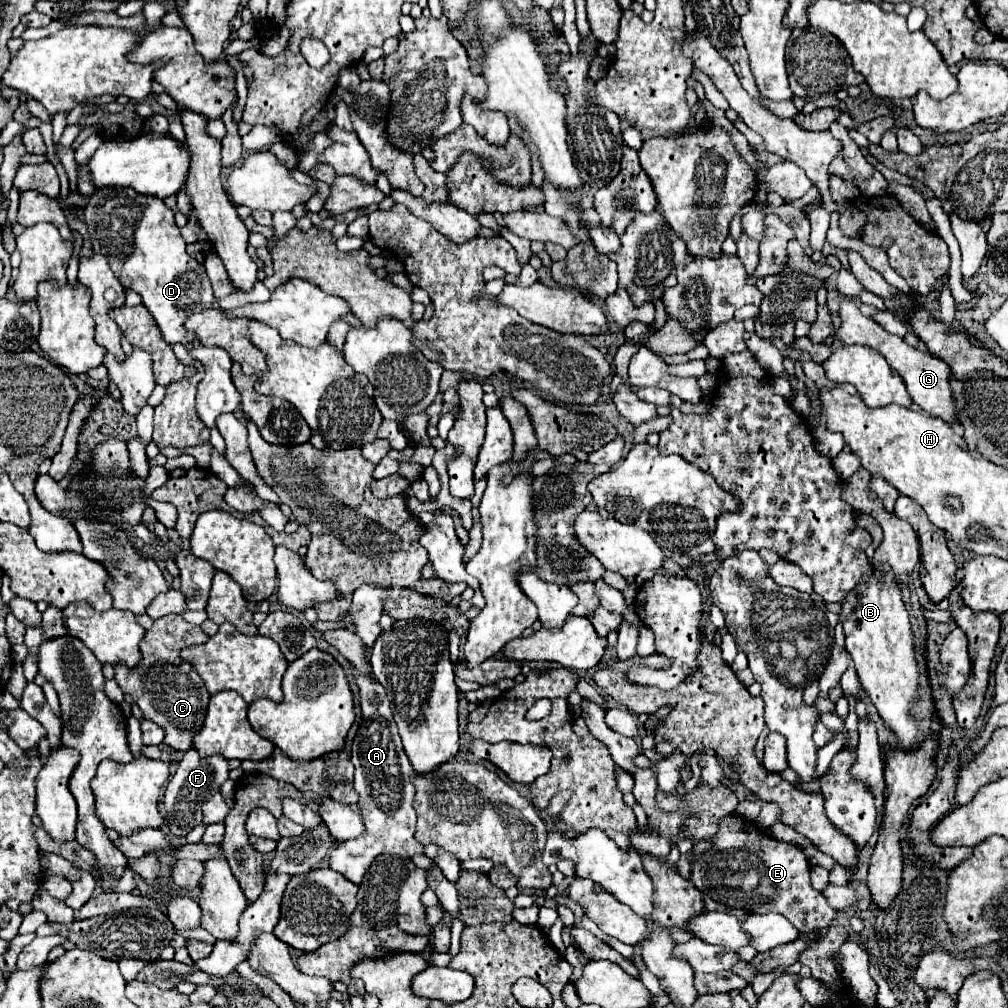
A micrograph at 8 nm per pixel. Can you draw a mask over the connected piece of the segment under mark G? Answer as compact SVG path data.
M853 299L841 301L839 315L841 315L841 327L835 331L835 339L839 339L843 345L857 343L857 345L865 345L865 347L879 351L887 359L891 369L903 377L913 403L917 403L925 413L929 413L933 417L941 417L947 423L957 421L953 399L951 399L951 387L949 387L949 373L951 371L949 371L949 365L945 361L937 359L935 355L931 355L927 351L919 351L919 349L907 345L901 337L891 335L885 329L881 329L871 317L865 317L859 311L857 301L853 301Z

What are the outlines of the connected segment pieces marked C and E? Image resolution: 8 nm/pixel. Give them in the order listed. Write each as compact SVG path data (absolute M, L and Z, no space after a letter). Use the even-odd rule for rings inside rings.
M169 613L153 623L153 627L145 633L141 641L141 653L143 659L135 669L125 669L123 665L115 667L115 681L123 689L125 695L131 695L133 701L143 711L143 717L157 723L165 729L165 743L175 751L189 751L193 745L193 737L201 731L207 705L209 705L209 693L203 685L203 679L193 669L193 665L185 663L181 659L181 649L187 645L201 645L207 641L207 633L201 631L201 627L187 623L181 615Z
M727 815L719 821L713 847L705 851L705 855L697 859L691 869L693 885L713 901L747 913L777 911L785 915L799 929L799 933L825 931L837 917L837 911L829 907L823 893L811 887L811 865L803 849L795 843L783 843L769 837L739 815Z

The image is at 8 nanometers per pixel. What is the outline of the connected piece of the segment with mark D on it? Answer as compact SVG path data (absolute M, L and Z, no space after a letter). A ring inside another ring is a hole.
M95 189L83 211L93 249L109 259L111 271L123 287L141 295L165 341L169 345L191 345L195 337L183 323L195 311L205 309L197 299L209 299L209 305L213 305L215 297L205 267L185 251L187 243L175 225L175 213L163 199L147 197L133 189Z

